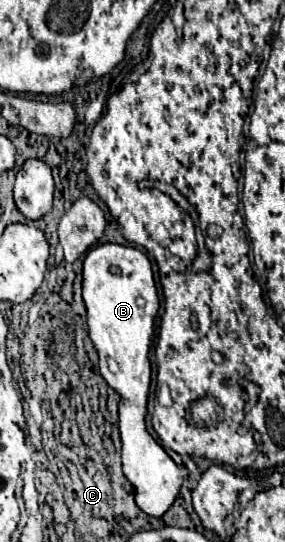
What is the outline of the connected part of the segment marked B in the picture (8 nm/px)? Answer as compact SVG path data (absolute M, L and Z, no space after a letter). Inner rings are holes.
M98 244L94 246L84 258L84 272L82 272L82 298L88 310L88 334L94 342L98 356L100 356L100 374L120 394L118 414L120 414L120 438L122 438L122 468L124 476L132 482L136 490L136 504L148 516L162 516L178 496L182 486L182 472L176 462L164 452L164 448L148 434L146 430L146 402L150 390L150 360L148 358L151 340L155 333L155 318L158 314L158 294L154 286L154 276L150 260L138 248L122 246L122 244ZM110 266L118 266L120 274L110 274Z

